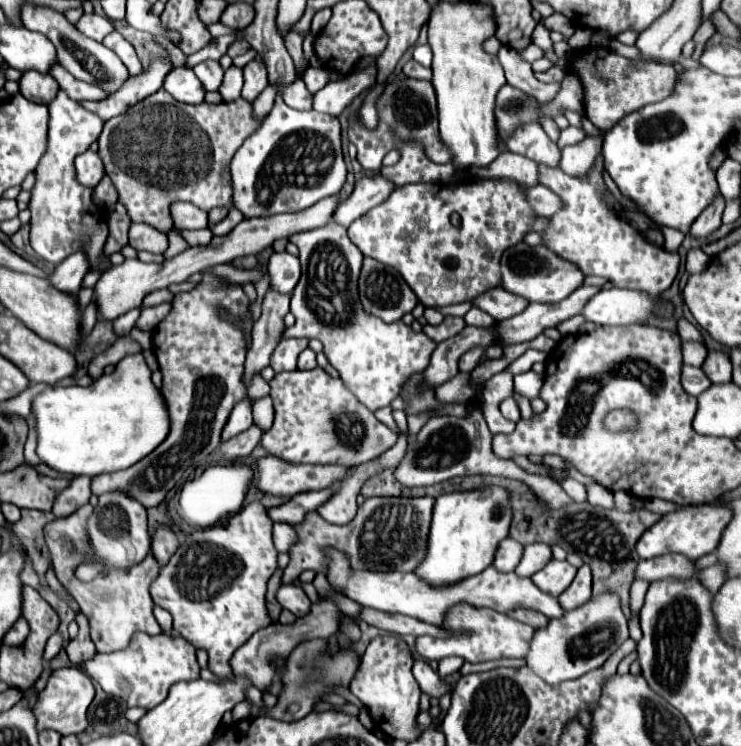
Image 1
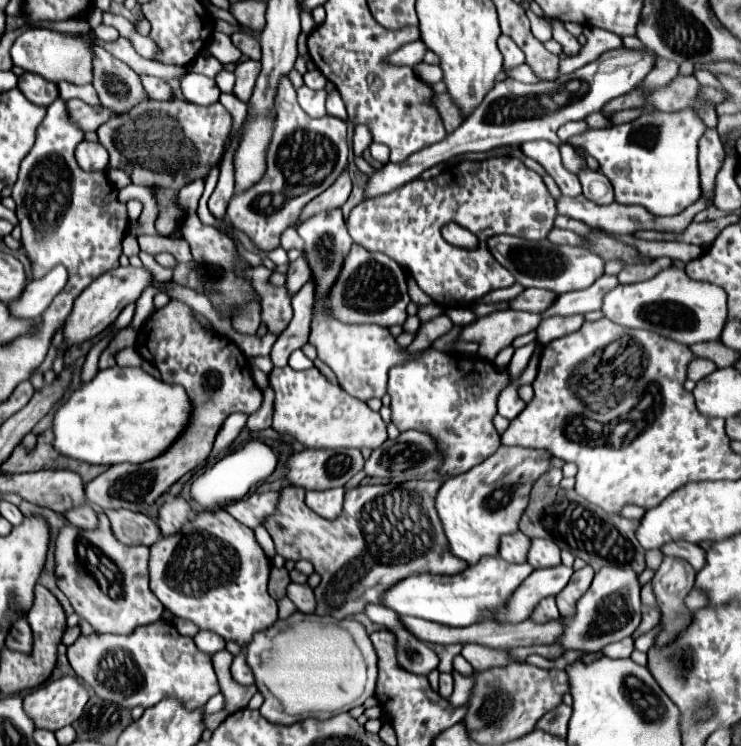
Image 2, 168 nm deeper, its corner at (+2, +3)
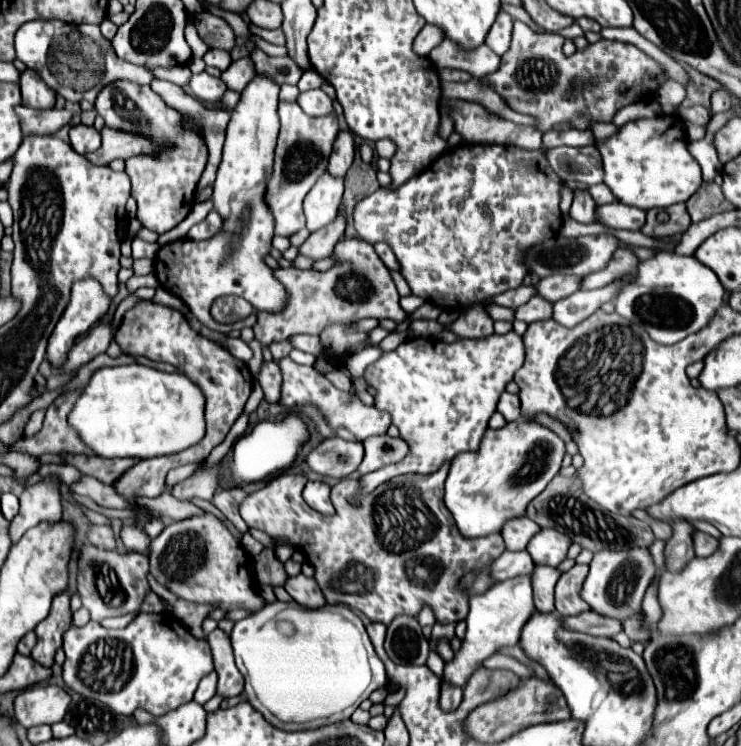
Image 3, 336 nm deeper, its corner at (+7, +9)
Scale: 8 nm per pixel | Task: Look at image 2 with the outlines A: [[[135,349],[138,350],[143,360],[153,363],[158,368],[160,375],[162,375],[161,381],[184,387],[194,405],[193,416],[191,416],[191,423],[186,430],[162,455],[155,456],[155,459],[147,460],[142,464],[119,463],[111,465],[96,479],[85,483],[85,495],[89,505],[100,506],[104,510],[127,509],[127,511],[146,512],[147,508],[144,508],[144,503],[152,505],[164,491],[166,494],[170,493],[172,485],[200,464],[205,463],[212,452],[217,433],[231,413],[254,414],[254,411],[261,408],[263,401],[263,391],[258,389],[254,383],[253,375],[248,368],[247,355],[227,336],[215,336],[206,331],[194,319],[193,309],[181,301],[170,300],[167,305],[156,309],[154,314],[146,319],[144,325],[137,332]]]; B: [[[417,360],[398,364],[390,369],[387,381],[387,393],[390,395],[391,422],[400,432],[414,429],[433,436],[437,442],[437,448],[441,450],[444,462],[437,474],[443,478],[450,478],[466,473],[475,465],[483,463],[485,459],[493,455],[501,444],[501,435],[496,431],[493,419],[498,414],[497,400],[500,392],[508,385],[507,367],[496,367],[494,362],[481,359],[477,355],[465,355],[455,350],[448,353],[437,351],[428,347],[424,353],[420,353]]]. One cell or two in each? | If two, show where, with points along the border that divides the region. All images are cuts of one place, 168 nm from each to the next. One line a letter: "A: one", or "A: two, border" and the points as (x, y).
A: one
B: one

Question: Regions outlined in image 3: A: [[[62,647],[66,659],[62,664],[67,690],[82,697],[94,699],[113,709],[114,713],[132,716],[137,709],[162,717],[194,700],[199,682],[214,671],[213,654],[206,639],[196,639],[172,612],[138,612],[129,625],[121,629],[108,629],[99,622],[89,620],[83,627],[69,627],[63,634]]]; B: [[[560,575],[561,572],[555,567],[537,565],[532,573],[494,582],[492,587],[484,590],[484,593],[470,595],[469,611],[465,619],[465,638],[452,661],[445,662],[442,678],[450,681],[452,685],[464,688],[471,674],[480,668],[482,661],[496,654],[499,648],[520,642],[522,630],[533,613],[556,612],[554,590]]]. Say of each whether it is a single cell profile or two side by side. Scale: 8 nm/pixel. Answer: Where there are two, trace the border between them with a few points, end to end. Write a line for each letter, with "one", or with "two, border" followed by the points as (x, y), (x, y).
A: one
B: two, border (532, 573), (532, 598), (536, 611)

